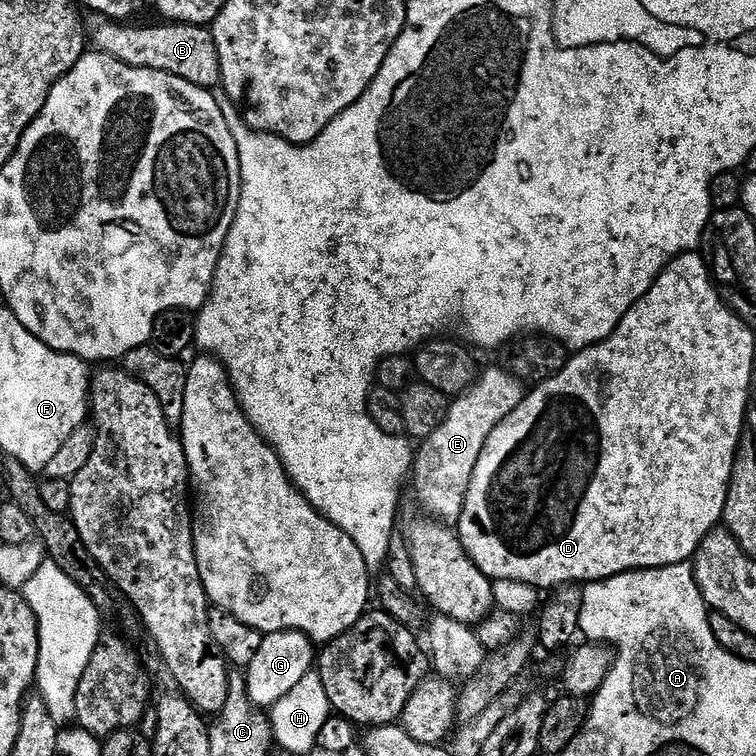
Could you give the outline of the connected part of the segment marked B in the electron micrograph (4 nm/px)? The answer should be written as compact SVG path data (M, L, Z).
M100 22L92 32L92 40L90 36L90 44L95 51L112 56L118 62L126 62L126 66L174 74L178 78L186 78L191 84L197 84L199 88L215 89L215 84L217 87L221 83L220 59L211 27L203 24L159 23L135 28L132 22Z

